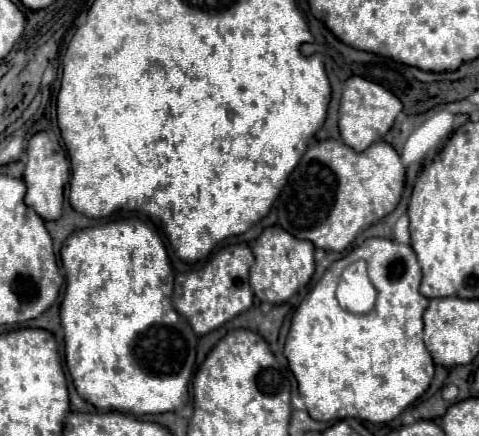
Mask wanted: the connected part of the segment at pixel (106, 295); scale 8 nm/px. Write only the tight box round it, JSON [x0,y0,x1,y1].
[60,219,196,415]

